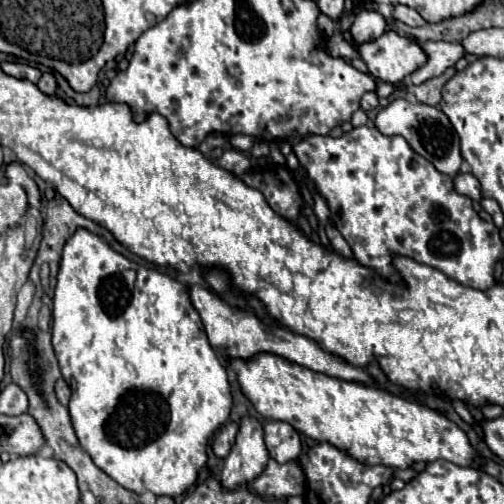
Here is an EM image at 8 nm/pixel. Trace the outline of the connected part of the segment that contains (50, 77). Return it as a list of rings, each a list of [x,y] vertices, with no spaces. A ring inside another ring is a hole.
[[[45,71],[43,73],[43,77],[39,79],[39,89],[43,91],[43,93],[47,93],[47,95],[53,95],[55,93],[55,89],[57,89],[57,81],[55,81],[55,75],[51,73],[51,71]]]

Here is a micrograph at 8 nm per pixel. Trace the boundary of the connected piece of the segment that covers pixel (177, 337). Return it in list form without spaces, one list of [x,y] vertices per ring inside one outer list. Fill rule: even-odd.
[[[77,229],[77,233],[65,243],[61,267],[59,267],[59,275],[57,275],[57,287],[55,287],[55,297],[53,297],[53,349],[55,349],[57,361],[59,361],[63,379],[67,381],[67,385],[71,387],[71,393],[73,393],[71,401],[69,401],[69,415],[71,415],[75,435],[77,435],[81,447],[93,457],[93,463],[99,469],[103,469],[109,477],[113,477],[119,485],[123,485],[125,489],[129,489],[133,493],[151,491],[153,495],[167,495],[167,497],[179,497],[181,493],[185,493],[197,481],[199,471],[205,467],[205,463],[209,459],[209,455],[207,455],[209,439],[229,419],[229,411],[231,411],[231,389],[229,389],[229,381],[227,381],[227,369],[225,369],[223,361],[219,359],[219,355],[215,353],[215,349],[209,345],[209,341],[205,337],[205,329],[201,325],[201,317],[193,309],[189,295],[185,293],[185,285],[179,283],[177,279],[171,279],[169,275],[157,273],[153,269],[135,267],[129,259],[125,259],[123,255],[113,251],[103,241],[103,237],[99,237],[87,229]],[[127,269],[137,271],[133,287],[129,287],[125,283],[125,279],[121,277],[121,273]]]

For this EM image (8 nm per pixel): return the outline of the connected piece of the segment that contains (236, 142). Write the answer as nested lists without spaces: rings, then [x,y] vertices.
[[[233,135],[231,137],[231,145],[237,149],[237,151],[249,151],[253,147],[253,139],[249,135]]]

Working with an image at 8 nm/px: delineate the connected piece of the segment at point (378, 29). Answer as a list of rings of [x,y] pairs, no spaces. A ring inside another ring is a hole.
[[[363,9],[353,25],[351,25],[351,35],[357,43],[361,41],[373,41],[373,37],[381,37],[381,33],[387,29],[387,21],[385,17],[379,13],[379,11],[369,11],[369,9]]]

